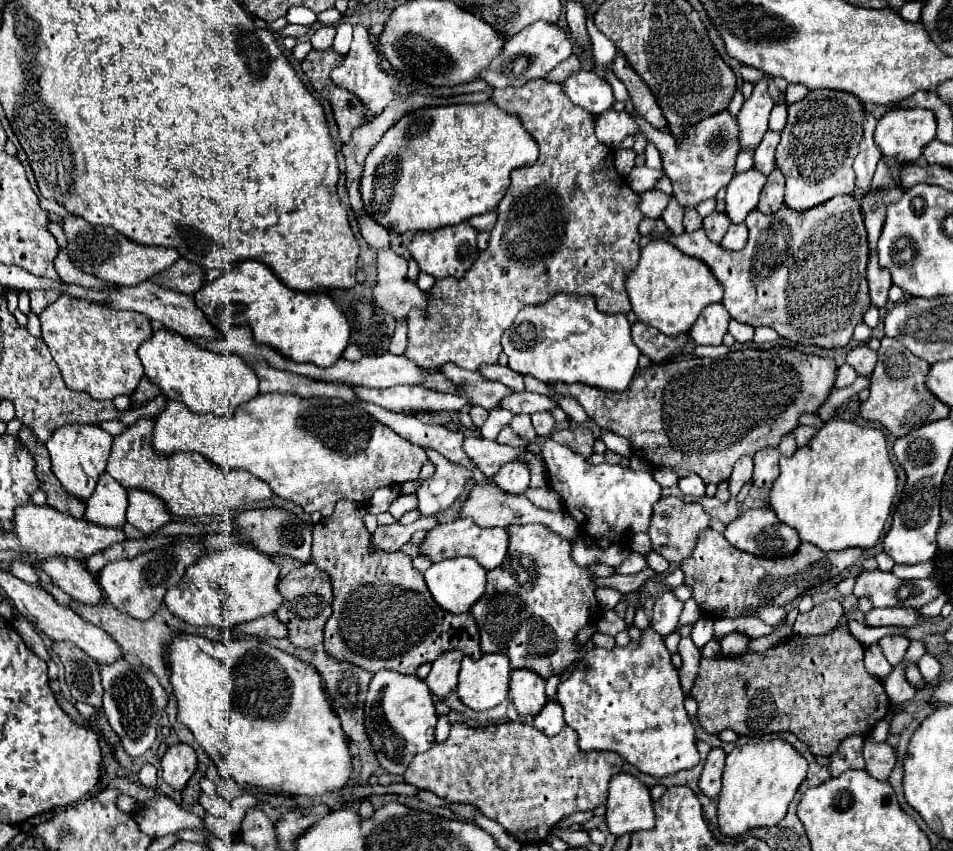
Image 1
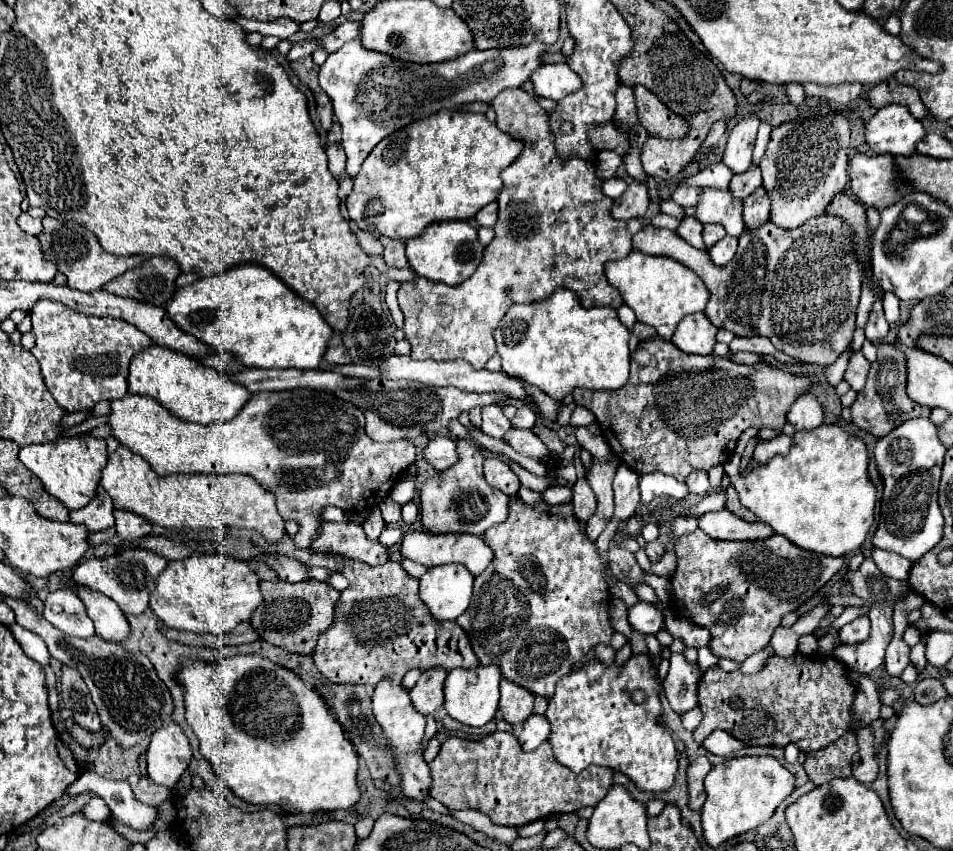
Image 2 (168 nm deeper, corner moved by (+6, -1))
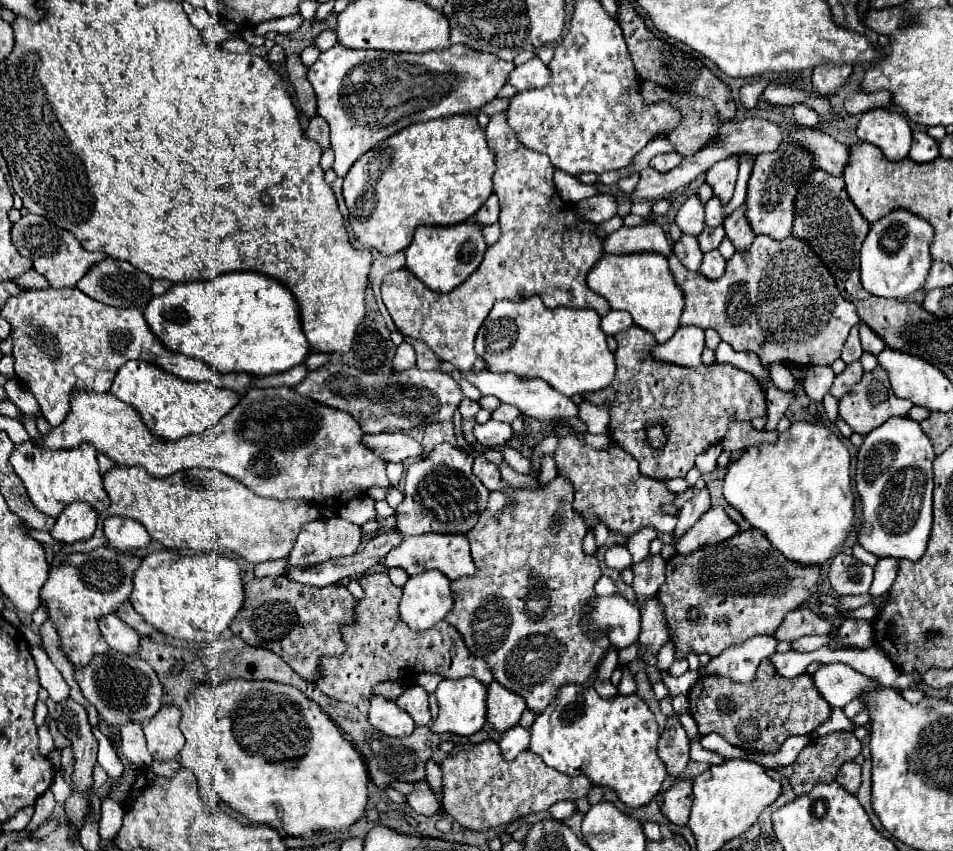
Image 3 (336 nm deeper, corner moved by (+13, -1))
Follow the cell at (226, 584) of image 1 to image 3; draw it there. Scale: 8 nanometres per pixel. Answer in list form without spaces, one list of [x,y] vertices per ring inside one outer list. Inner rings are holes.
[[[176,550],[150,552],[142,558],[140,568],[134,572],[132,584],[134,588],[128,600],[132,608],[158,632],[188,642],[210,643],[216,640],[230,626],[230,620],[238,614],[238,608],[242,608],[242,600],[244,600],[244,588],[242,588],[238,564],[232,558],[216,556],[216,554],[180,556]]]

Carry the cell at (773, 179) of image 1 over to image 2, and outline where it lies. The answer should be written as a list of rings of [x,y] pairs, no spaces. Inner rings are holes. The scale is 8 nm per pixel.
[[[763,186],[745,198],[743,220],[747,228],[759,228],[765,220],[769,220],[769,196]]]

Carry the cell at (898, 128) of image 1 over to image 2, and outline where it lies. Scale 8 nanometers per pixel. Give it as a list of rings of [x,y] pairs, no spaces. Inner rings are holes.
[[[901,104],[879,108],[879,112],[865,124],[867,144],[877,154],[911,156],[915,152],[915,144],[923,136],[923,124]]]

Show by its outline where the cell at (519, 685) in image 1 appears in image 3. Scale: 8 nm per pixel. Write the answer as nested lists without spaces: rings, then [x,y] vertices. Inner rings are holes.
[[[492,682],[488,686],[486,720],[488,724],[492,724],[496,732],[506,732],[512,726],[516,726],[524,710],[526,710],[526,702],[522,700],[522,696],[506,690],[498,682]]]

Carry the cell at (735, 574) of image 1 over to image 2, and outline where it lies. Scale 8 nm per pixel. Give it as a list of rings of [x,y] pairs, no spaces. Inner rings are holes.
[[[697,528],[695,532],[677,538],[673,542],[673,550],[677,554],[677,568],[671,576],[673,610],[677,610],[681,618],[689,618],[697,626],[703,626],[711,632],[711,650],[715,656],[727,656],[735,662],[745,662],[751,654],[763,650],[769,644],[771,634],[779,626],[781,618],[787,612],[797,610],[845,564],[845,558],[841,556],[833,558],[803,550],[779,534],[755,542],[721,542],[709,538],[703,530]]]

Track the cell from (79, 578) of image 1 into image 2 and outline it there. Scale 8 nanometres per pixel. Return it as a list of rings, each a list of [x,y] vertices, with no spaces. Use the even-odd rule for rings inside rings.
[[[71,584],[71,590],[83,600],[89,618],[95,622],[95,632],[111,642],[121,642],[129,634],[129,624],[117,602],[101,592],[89,590],[81,584]]]

